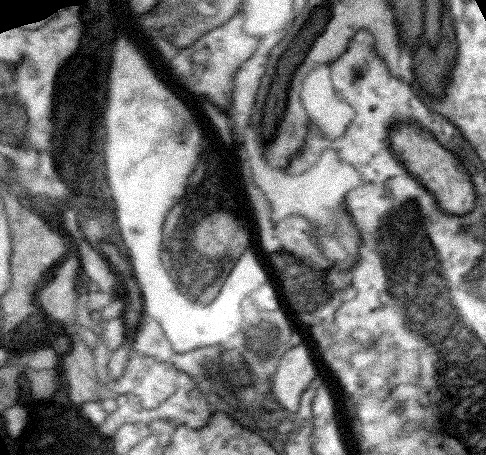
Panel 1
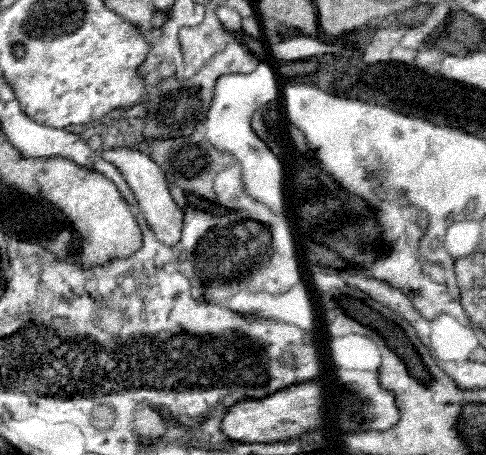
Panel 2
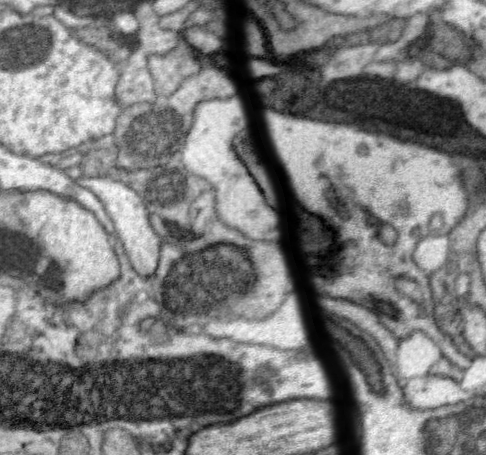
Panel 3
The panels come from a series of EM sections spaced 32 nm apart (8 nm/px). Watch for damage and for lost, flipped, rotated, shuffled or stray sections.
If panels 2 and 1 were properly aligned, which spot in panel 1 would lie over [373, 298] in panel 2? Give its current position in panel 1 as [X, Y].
[256, 99]

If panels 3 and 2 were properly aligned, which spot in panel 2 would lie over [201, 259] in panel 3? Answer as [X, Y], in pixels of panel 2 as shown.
[228, 234]

